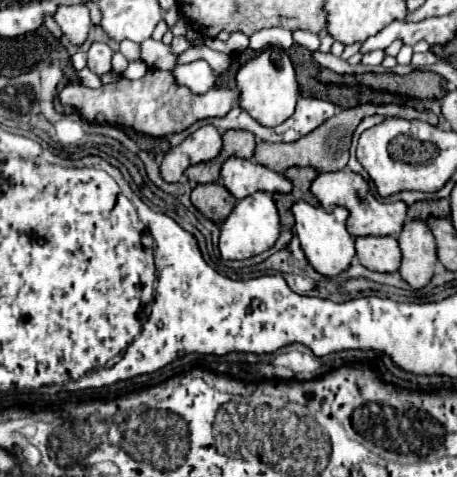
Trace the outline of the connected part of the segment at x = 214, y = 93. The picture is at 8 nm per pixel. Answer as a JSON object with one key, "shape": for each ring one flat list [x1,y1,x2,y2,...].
{"shape":[[148,69,148,73,138,81,120,79,116,83,102,85,98,89,84,87,80,83,66,85,60,91,62,105,74,107,82,119,88,123,108,123,108,125,126,125,144,135,166,137,174,133,182,133,190,125,208,117,224,117,234,101,236,91,228,87,212,87,204,95,192,95,188,87,180,87,180,83,172,83,172,71]]}

